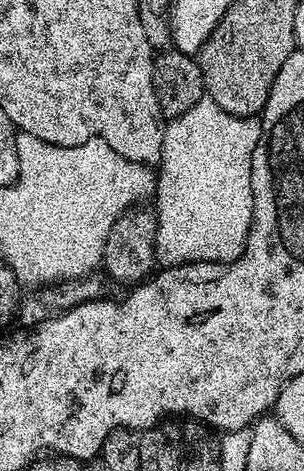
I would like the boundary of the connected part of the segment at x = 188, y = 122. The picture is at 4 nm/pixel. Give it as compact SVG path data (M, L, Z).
M208 95L199 99L199 103L195 103L195 107L191 107L187 111L183 111L183 115L172 118L166 124L165 134L163 135L163 147L161 148L161 159L159 162L159 170L161 174L155 177L155 197L157 193L157 209L155 208L155 216L157 219L157 244L155 246L155 257L162 266L184 265L187 261L220 261L222 263L233 261L245 250L247 243L247 235L249 228L253 222L253 192L251 191L251 159L255 147L261 138L261 122L251 117L236 117L227 111L223 111L223 107L219 107L219 103L209 105L211 98Z

